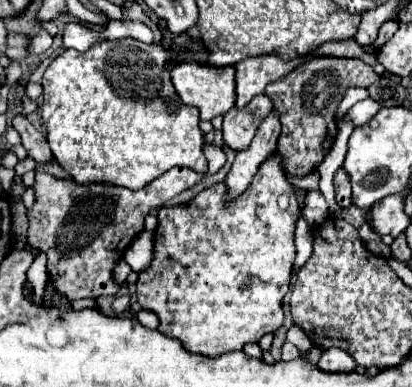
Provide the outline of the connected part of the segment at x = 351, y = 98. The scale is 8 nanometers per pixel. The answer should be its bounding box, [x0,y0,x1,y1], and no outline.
[337,88,369,118]

